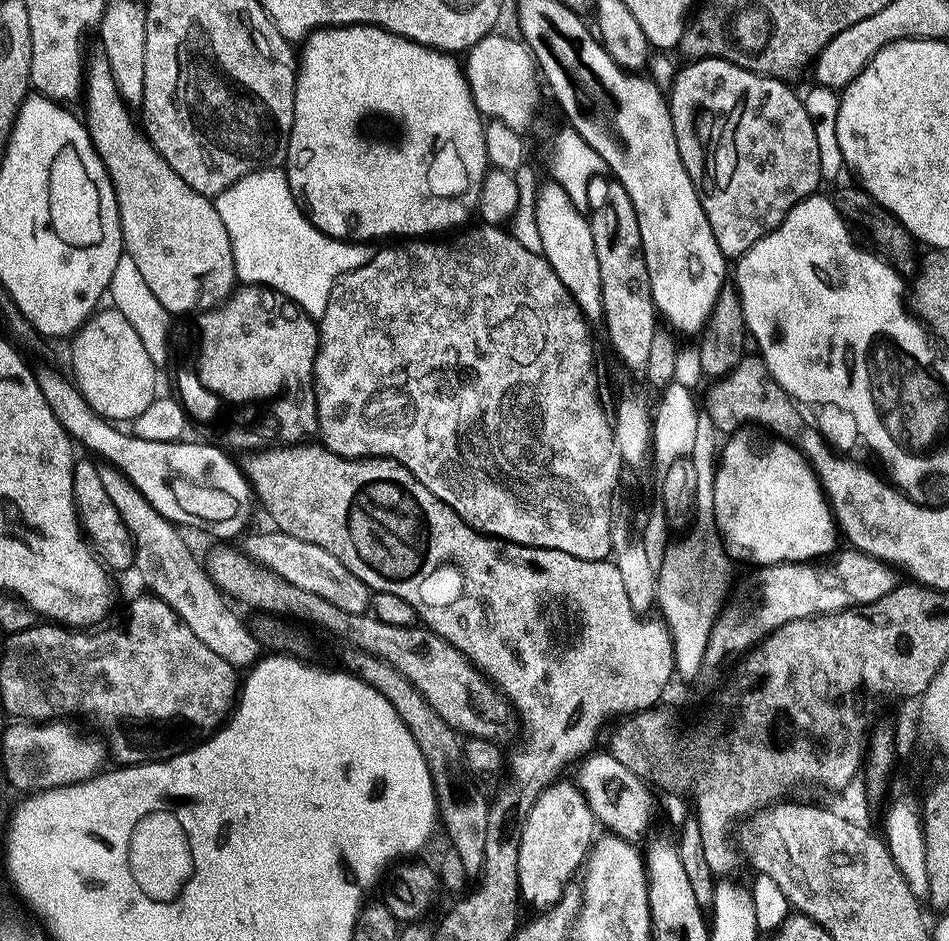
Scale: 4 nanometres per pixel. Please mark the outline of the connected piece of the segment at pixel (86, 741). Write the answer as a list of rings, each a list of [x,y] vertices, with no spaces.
[[[12,722],[2,737],[4,766],[2,772],[9,776],[11,787],[20,794],[49,792],[92,780],[105,771],[110,752],[105,743],[92,736],[83,736],[72,722],[29,724]]]

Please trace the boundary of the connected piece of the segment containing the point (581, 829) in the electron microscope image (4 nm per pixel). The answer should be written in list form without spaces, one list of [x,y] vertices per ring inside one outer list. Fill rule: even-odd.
[[[564,783],[552,784],[540,793],[536,805],[523,817],[524,829],[518,832],[520,894],[525,905],[533,904],[538,910],[553,908],[562,900],[568,884],[585,867],[598,836],[598,821],[583,792],[575,783]]]

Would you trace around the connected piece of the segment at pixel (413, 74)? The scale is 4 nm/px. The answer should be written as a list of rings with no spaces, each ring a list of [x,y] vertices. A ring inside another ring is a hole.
[[[353,24],[342,28],[325,28],[313,31],[307,37],[304,48],[304,61],[298,64],[296,77],[296,124],[292,135],[288,137],[288,168],[286,175],[289,184],[302,197],[307,211],[317,228],[326,236],[333,238],[348,238],[351,232],[360,236],[412,236],[408,238],[436,238],[439,232],[448,232],[451,228],[460,228],[471,216],[477,215],[480,206],[480,195],[484,189],[484,179],[490,171],[488,158],[488,136],[484,132],[485,121],[476,109],[475,98],[472,95],[469,77],[464,77],[455,55],[437,52],[415,44],[401,36],[395,36],[384,28],[370,24]],[[371,116],[385,116],[396,124],[404,124],[404,137],[397,144],[383,144],[380,140],[371,140],[368,136],[360,136],[360,127],[364,120]]]

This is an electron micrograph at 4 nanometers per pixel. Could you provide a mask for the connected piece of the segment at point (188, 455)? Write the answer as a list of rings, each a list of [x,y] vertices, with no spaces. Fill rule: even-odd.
[[[128,434],[121,446],[120,452],[112,452],[106,458],[107,463],[120,470],[138,491],[148,499],[150,506],[157,511],[160,518],[171,521],[172,515],[172,472],[178,479],[184,480],[184,492],[188,497],[184,500],[184,512],[193,516],[196,520],[205,520],[208,524],[220,524],[223,520],[229,520],[234,527],[240,528],[244,519],[252,510],[254,504],[254,491],[246,475],[245,469],[240,468],[231,460],[229,453],[223,447],[212,444],[186,444],[177,442],[163,444],[162,442],[150,442],[138,439],[134,434]]]

